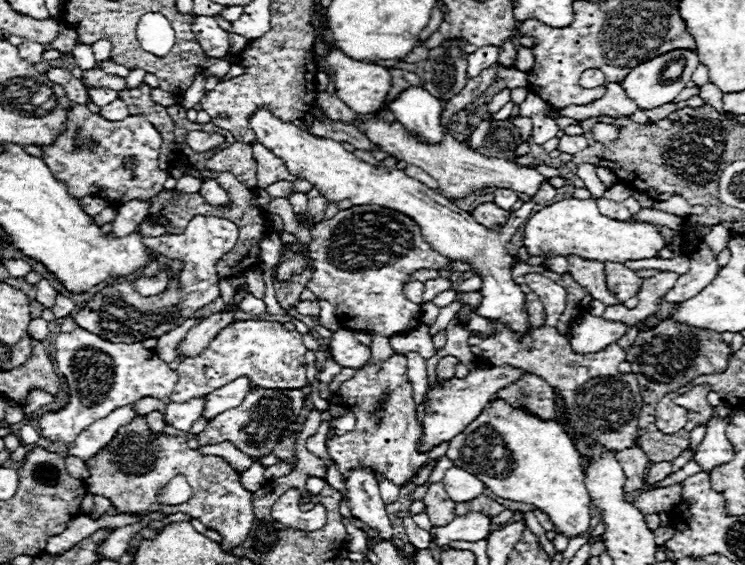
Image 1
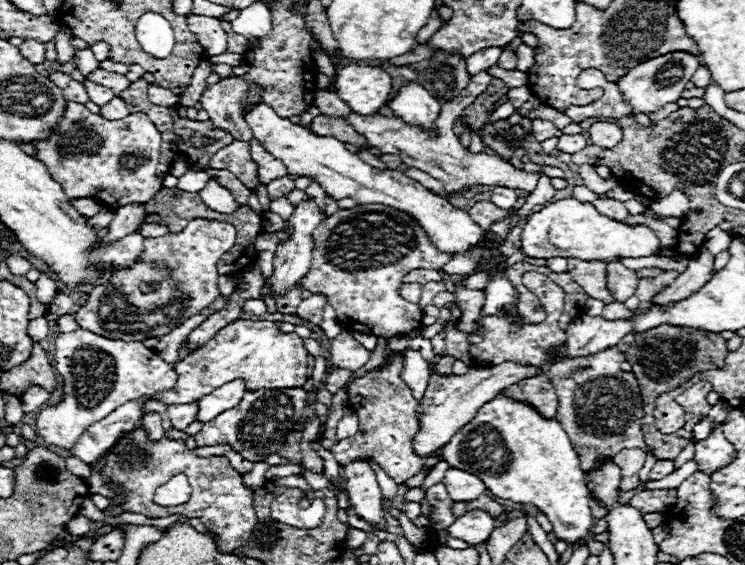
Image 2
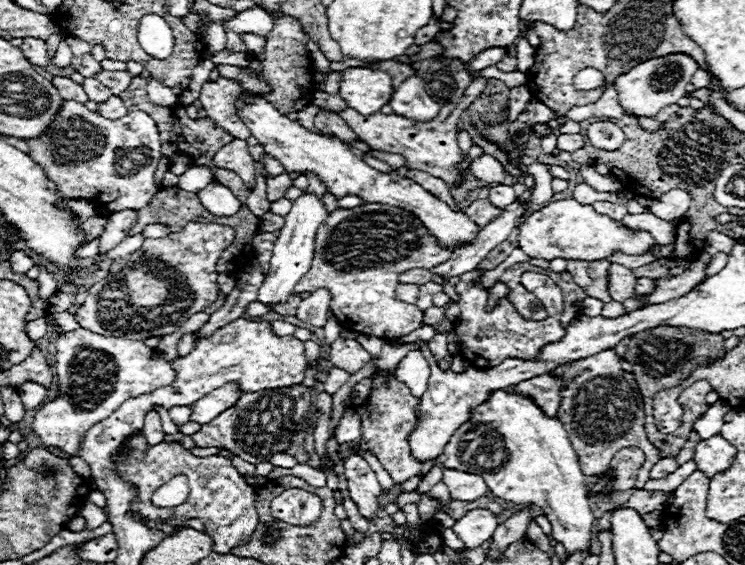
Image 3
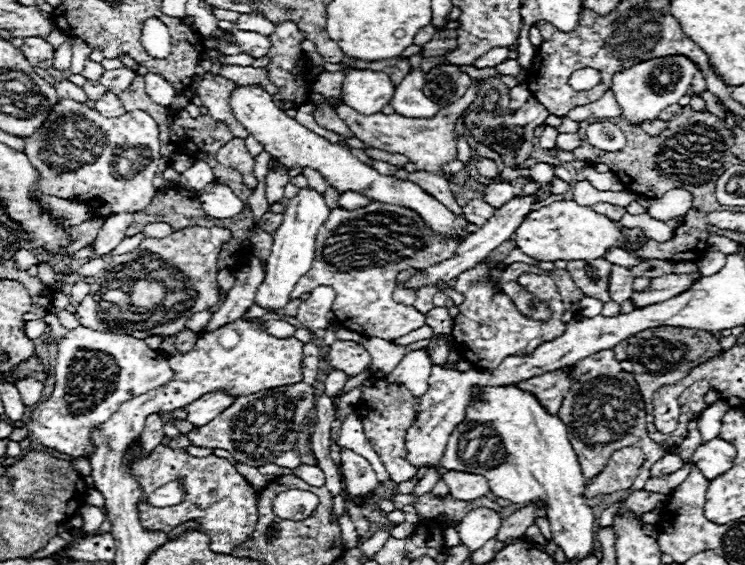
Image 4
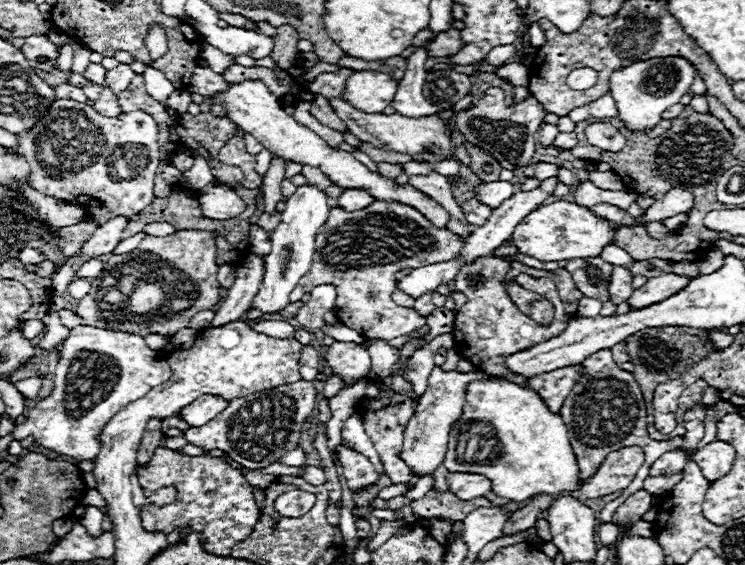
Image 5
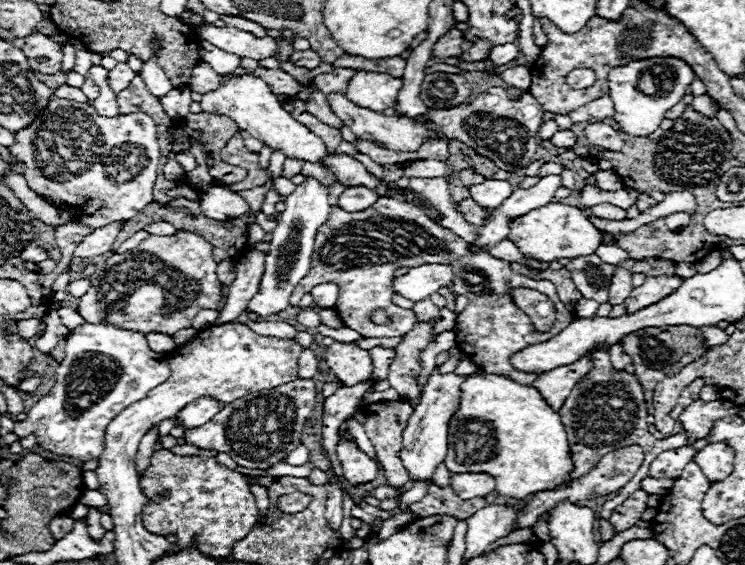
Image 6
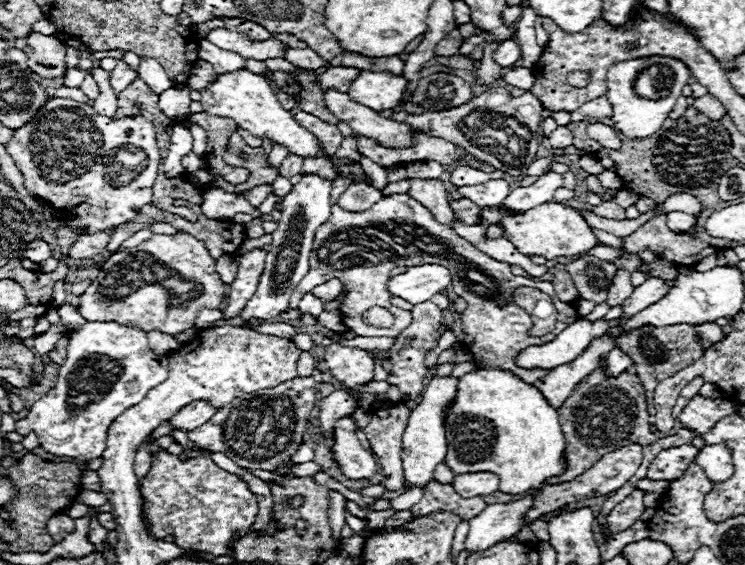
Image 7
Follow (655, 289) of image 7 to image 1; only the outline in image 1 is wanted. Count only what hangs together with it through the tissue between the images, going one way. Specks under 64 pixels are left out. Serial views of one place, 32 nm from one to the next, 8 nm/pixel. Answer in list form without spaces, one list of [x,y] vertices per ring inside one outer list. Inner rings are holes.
[[[702,242],[690,258],[690,270],[682,274],[676,284],[662,296],[660,302],[682,302],[696,296],[718,274],[716,254]]]

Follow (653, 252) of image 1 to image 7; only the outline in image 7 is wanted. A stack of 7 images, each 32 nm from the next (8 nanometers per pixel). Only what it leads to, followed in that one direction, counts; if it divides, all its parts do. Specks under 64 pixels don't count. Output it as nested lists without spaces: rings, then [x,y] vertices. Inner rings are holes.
[[[548,202],[548,204],[536,206],[528,212],[518,212],[518,214],[510,214],[502,206],[482,208],[480,224],[484,224],[484,226],[500,224],[504,228],[504,238],[510,240],[518,248],[518,252],[544,254],[550,260],[556,260],[558,256],[574,256],[574,254],[586,252],[586,250],[594,248],[598,242],[578,210],[568,208],[564,204],[556,204],[556,202]]]

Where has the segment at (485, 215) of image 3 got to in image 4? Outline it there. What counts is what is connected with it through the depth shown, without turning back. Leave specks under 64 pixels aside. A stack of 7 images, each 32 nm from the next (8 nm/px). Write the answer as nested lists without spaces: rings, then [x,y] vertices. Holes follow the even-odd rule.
[[[478,198],[476,200],[470,200],[464,206],[464,218],[470,224],[476,224],[476,226],[484,226],[494,212],[496,212],[496,208],[492,208],[490,204],[486,204],[484,200],[478,200]]]

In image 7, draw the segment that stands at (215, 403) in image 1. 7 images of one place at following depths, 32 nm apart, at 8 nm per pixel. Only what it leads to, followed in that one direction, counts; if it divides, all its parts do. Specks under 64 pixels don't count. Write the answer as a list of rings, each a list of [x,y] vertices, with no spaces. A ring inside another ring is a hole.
[[[196,402],[196,404],[188,404],[188,408],[182,408],[180,412],[176,412],[176,416],[172,416],[170,424],[172,424],[172,430],[190,432],[192,428],[198,428],[204,422],[208,422],[214,414],[216,414],[216,408],[208,406],[206,402]]]

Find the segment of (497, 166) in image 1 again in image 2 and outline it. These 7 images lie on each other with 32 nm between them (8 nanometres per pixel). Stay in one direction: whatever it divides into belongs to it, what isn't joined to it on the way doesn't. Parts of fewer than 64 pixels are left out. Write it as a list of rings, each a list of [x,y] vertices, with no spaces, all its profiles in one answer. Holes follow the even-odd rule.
[[[480,72],[478,76],[472,76],[468,88],[464,88],[464,92],[456,100],[450,100],[450,102],[446,102],[442,106],[442,112],[440,112],[440,116],[436,120],[438,136],[430,136],[424,128],[410,126],[404,120],[400,120],[398,116],[382,116],[382,114],[376,114],[376,116],[360,116],[356,112],[350,112],[346,116],[346,122],[352,124],[352,128],[356,128],[356,132],[360,132],[368,140],[368,144],[372,148],[376,148],[380,152],[386,152],[386,154],[396,154],[396,156],[400,156],[406,162],[406,166],[424,170],[430,176],[438,178],[444,184],[444,188],[446,188],[448,194],[454,192],[454,190],[462,190],[468,184],[492,184],[492,186],[522,188],[526,192],[532,192],[536,188],[536,182],[538,182],[538,176],[536,174],[518,170],[512,164],[502,162],[496,156],[470,154],[468,150],[464,150],[460,146],[458,136],[454,134],[454,122],[456,122],[456,118],[462,114],[462,110],[468,104],[472,104],[476,100],[476,96],[480,96],[488,88],[490,80],[492,80],[492,76],[486,74],[486,72]]]

